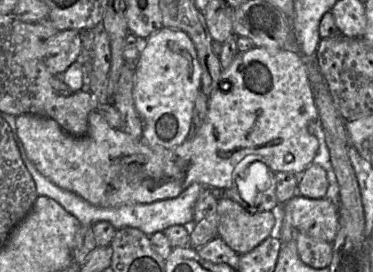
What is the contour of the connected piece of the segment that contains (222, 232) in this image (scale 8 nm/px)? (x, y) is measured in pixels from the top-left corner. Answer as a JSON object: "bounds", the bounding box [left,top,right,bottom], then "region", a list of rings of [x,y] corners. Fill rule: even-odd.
{"bounds":[218,198,276,255],"region":[[[229,198],[218,200],[218,237],[234,252],[243,255],[276,232],[276,213],[250,214]]]}

